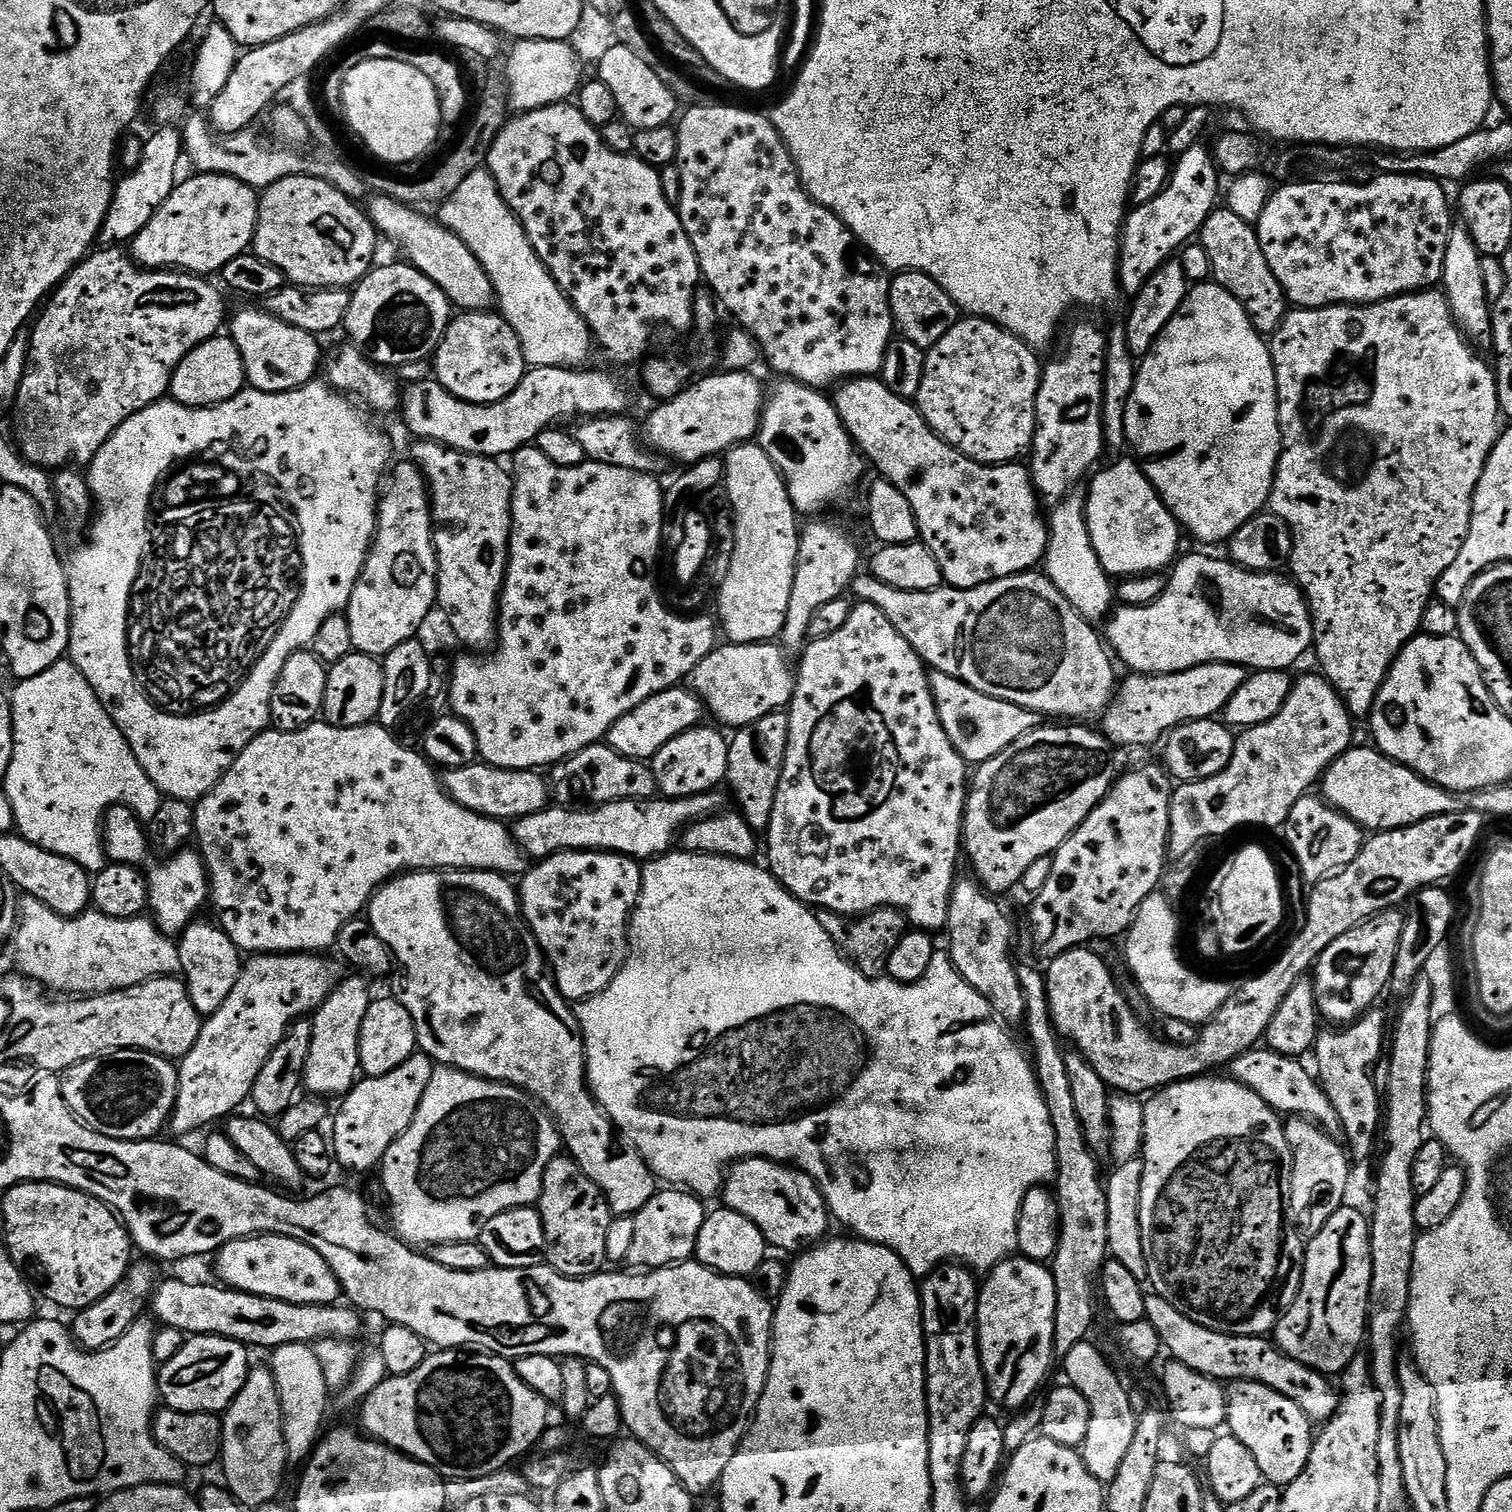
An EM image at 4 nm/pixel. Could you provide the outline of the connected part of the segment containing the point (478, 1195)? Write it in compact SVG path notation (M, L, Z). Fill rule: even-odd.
M447 1066L437 1067L436 1072L430 1078L430 1086L426 1086L426 1094L422 1094L422 1102L418 1106L418 1114L414 1114L414 1122L386 1150L382 1173L384 1172L384 1192L392 1203L392 1220L396 1223L395 1235L399 1236L409 1246L431 1246L433 1244L449 1244L450 1242L462 1242L463 1240L479 1241L480 1227L490 1218L502 1214L511 1208L526 1208L535 1205L540 1199L542 1190L542 1174L546 1166L552 1161L554 1154L562 1148L560 1131L556 1129L556 1121L544 1111L537 1101L533 1100L527 1092L516 1088L513 1084L502 1084L494 1080L481 1080L478 1076L471 1076L468 1072L460 1072L456 1068Z

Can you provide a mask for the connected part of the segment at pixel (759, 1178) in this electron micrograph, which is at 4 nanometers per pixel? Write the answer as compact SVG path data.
M752 1156L749 1160L736 1161L727 1169L724 1178L722 1204L723 1207L750 1218L750 1222L754 1222L754 1226L762 1230L765 1241L784 1252L796 1254L807 1250L829 1235L828 1201L824 1199L819 1184L805 1172L782 1164L779 1160Z

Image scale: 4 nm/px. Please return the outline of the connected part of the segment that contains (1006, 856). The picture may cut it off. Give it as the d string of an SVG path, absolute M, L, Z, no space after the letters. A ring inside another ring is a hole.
M1052 722L1049 728L1038 726L1032 732L1027 732L1022 738L1018 738L1018 742L1014 742L1010 746L1006 746L1006 750L1002 750L994 758L990 758L985 764L979 765L975 769L974 775L970 780L970 791L968 793L968 803L964 806L964 835L962 837L962 852L972 863L975 879L981 888L989 894L1000 894L996 892L1008 892L1013 887L1019 885L1020 879L1026 874L1026 870L1030 870L1030 866L1034 866L1034 862L1038 862L1038 858L1043 856L1052 856L1058 851L1068 839L1076 833L1076 828L1080 825L1094 809L1100 805L1101 800L1112 790L1112 785L1117 779L1118 771L1112 765L1113 745L1099 731L1091 732L1088 728L1083 728L1080 722Z

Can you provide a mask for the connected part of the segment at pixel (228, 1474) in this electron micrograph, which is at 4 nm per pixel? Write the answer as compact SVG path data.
M253 1367L246 1378L246 1386L238 1390L234 1402L222 1416L222 1480L235 1500L248 1510L259 1510L264 1504L273 1503L284 1484L284 1471L290 1468L284 1437L284 1415L276 1382L277 1377L272 1376L270 1369Z

